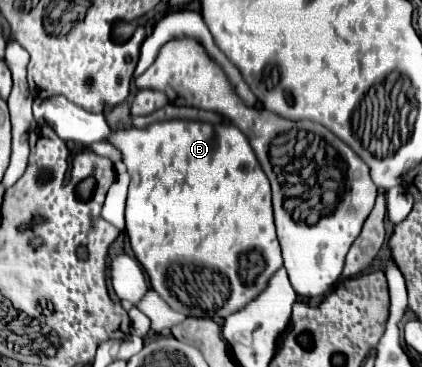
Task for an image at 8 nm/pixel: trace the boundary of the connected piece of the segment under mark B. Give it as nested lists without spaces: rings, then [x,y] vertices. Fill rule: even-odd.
[[[57,99],[35,103],[35,119],[39,123],[51,125],[63,141],[109,143],[123,151],[123,163],[131,175],[125,231],[137,261],[149,275],[151,287],[173,311],[181,311],[187,317],[225,319],[233,311],[241,311],[267,287],[271,275],[283,265],[273,225],[271,187],[247,137],[233,123],[201,123],[199,127],[199,121],[173,119],[145,129],[113,129],[103,115],[89,113],[69,101],[57,103]]]

